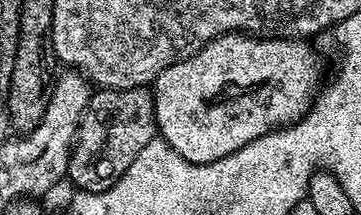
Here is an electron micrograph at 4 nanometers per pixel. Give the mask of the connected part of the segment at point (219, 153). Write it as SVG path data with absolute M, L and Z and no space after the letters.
M227 30L221 33L214 40L209 40L199 52L195 52L193 56L189 56L186 60L176 62L172 66L168 66L168 70L164 70L159 74L153 82L152 91L154 93L154 113L156 114L156 122L158 123L158 130L163 140L178 151L184 159L196 164L211 164L225 156L236 154L236 150L240 150L244 146L248 146L254 139L261 136L267 136L271 128L276 124L285 123L286 120L292 120L298 116L306 108L306 101L310 98L311 86L306 88L306 85L312 82L310 75L307 74L292 74L288 76L288 72L294 72L296 68L290 68L292 64L288 64L286 60L290 60L290 54L294 50L298 50L298 44L286 44L281 38L275 40L257 40L254 36L246 36L250 34L243 34L238 30Z

